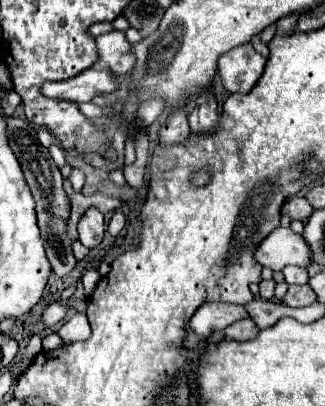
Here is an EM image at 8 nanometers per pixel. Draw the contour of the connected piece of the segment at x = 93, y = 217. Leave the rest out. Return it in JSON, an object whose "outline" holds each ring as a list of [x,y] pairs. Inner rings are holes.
{"outline":[[[93,206],[89,208],[79,224],[77,224],[77,230],[79,230],[79,242],[87,248],[95,248],[101,244],[103,240],[103,234],[105,234],[105,218],[103,214]]]}

